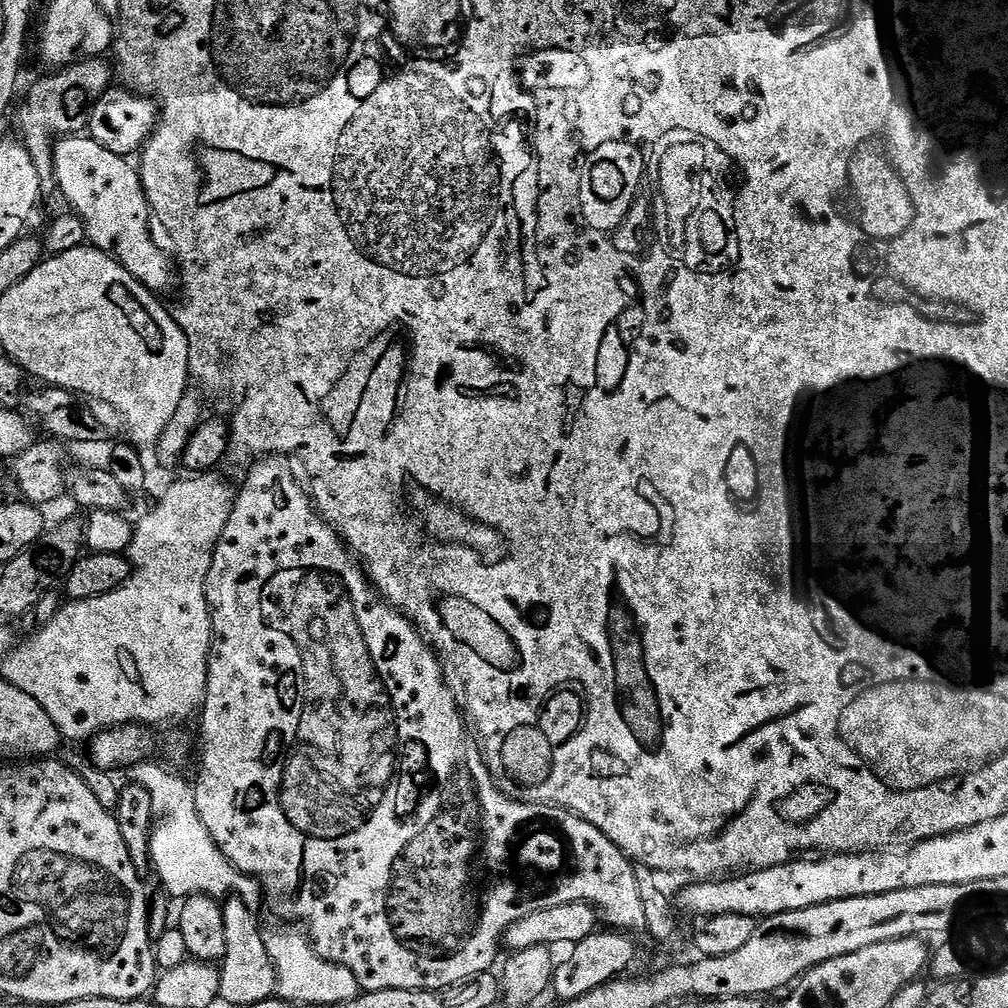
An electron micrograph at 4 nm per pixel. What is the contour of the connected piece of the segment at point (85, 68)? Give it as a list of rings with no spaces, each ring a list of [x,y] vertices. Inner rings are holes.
[[[102,58],[81,60],[36,81],[28,92],[26,108],[20,112],[22,139],[30,150],[31,161],[37,169],[40,188],[43,193],[54,192],[53,150],[57,139],[79,133],[86,124],[85,116],[89,105],[111,87],[114,72],[111,65]],[[112,79],[112,81],[110,81]]]

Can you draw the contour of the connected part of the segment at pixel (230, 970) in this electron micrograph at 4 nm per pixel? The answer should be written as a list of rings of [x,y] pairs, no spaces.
[[[232,896],[228,901],[223,901],[222,911],[226,930],[226,950],[223,960],[218,964],[219,999],[225,1000],[228,1004],[244,1004],[244,1006],[269,1000],[276,990],[276,972],[268,958],[264,936],[256,929],[251,910],[238,897]]]

